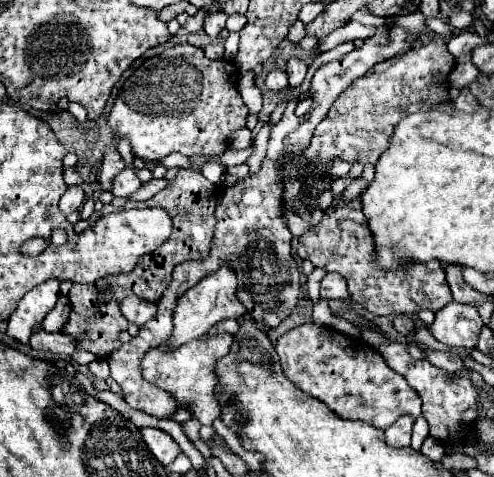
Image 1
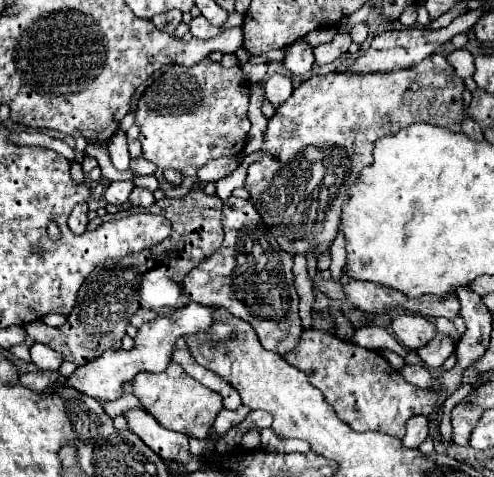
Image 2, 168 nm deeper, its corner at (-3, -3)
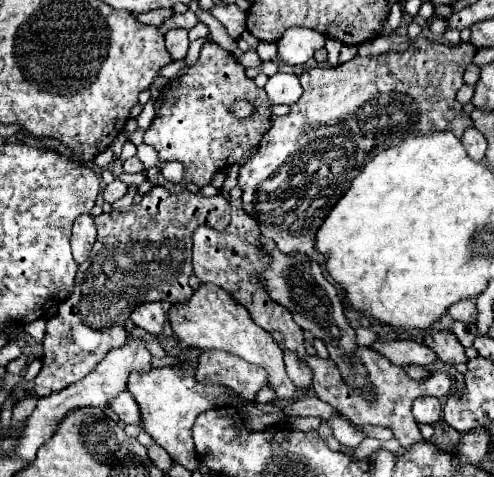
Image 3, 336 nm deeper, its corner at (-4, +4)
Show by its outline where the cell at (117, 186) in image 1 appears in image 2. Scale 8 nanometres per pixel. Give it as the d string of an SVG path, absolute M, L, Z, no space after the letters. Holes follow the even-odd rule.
M113 181L105 189L105 201L111 205L125 205L129 201L129 193L133 191L133 181Z

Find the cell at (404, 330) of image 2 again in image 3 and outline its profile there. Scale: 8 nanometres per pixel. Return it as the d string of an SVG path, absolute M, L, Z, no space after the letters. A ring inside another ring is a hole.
M428 330L426 336L426 346L434 350L434 354L446 362L446 364L466 364L468 358L464 354L462 344L456 340L456 336L452 332L440 332L440 330Z

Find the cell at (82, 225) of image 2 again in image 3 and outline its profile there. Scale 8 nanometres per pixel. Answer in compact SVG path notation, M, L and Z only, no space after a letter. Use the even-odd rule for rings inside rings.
M84 214L76 220L74 228L72 228L72 254L76 264L82 264L88 256L90 256L90 248L96 240L96 228L94 228L94 220L90 214Z

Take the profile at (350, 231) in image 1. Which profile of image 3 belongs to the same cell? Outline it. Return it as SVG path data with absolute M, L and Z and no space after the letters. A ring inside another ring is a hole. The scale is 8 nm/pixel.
M460 300L460 302L452 304L452 308L448 308L448 316L452 316L454 320L460 320L460 322L474 324L476 316L478 316L478 310L476 310L472 300Z

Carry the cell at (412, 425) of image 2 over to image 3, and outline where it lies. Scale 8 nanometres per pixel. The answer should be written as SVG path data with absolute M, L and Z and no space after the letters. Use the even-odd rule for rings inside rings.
M422 396L414 402L414 418L418 424L434 424L440 420L442 404L434 396Z

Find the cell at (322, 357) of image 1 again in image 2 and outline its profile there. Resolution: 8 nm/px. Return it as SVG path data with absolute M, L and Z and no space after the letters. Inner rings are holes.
M317 329L303 331L297 347L285 355L285 361L307 373L311 385L323 393L325 401L335 409L335 415L353 431L371 429L403 437L407 419L413 415L431 415L441 401L437 391L423 391L407 383L379 351L343 341L333 333Z

